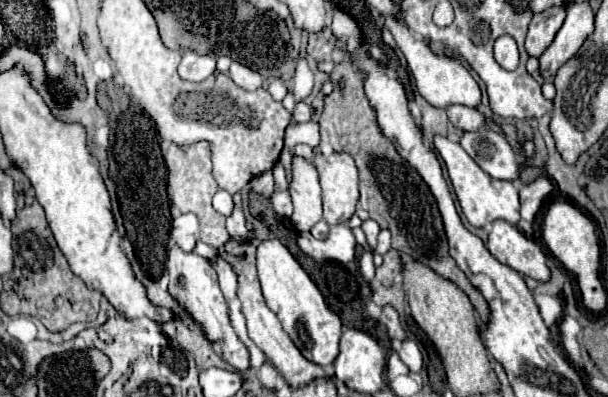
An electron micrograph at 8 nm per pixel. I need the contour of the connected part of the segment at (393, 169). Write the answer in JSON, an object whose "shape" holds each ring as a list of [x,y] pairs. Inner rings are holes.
{"shape":[[[341,62],[333,68],[331,78],[335,82],[335,90],[325,96],[325,108],[319,118],[321,136],[329,138],[337,152],[347,152],[353,156],[359,168],[359,204],[369,212],[369,218],[377,220],[381,228],[389,228],[393,234],[393,248],[399,252],[407,252],[413,260],[429,266],[443,278],[455,282],[473,302],[479,318],[485,322],[489,316],[487,302],[481,298],[477,290],[473,290],[467,276],[457,268],[455,260],[447,252],[443,222],[435,204],[433,194],[421,176],[399,156],[395,146],[379,132],[375,122],[373,108],[363,92],[363,74],[351,62]],[[345,80],[345,90],[339,90],[337,84]]]}

